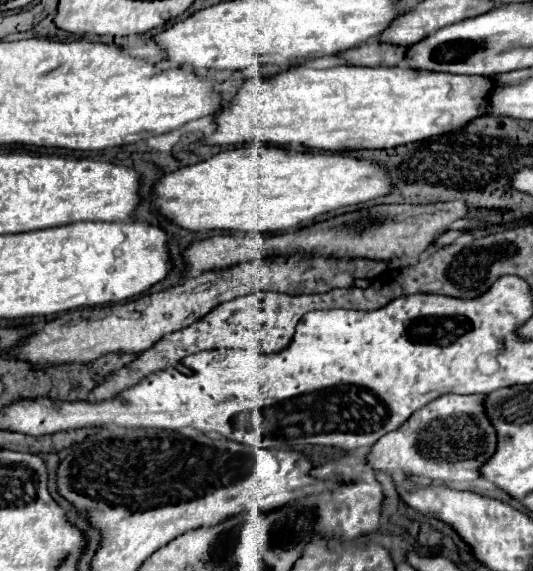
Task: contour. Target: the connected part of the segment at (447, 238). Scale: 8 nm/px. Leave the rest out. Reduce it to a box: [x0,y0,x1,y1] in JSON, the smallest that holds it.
[432,229,463,250]

